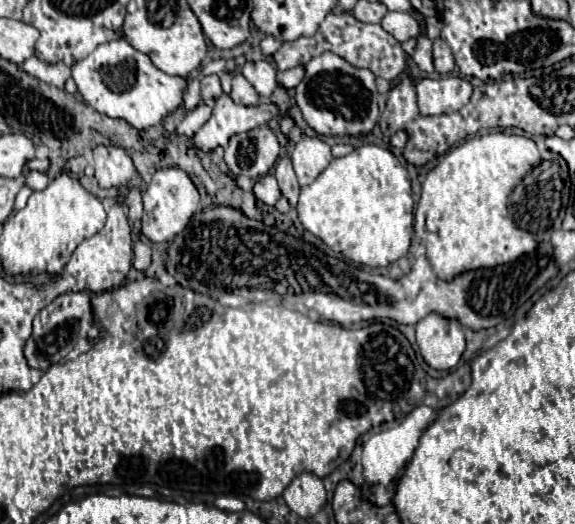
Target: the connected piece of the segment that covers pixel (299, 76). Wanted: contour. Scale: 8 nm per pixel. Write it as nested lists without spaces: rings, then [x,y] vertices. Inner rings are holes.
[[[295,66],[295,68],[285,70],[285,72],[281,74],[281,84],[283,84],[285,88],[295,88],[295,86],[303,80],[303,76],[305,76],[305,66]]]

